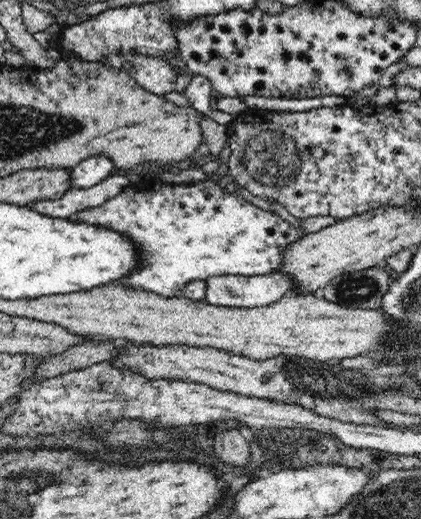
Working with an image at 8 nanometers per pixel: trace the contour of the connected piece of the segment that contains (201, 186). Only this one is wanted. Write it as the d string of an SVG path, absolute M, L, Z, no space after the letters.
M144 178L139 184L129 184L101 206L88 207L73 216L75 220L101 226L131 237L141 249L141 266L114 284L143 289L164 297L179 297L183 287L193 280L236 274L255 276L279 270L287 246L305 236L305 231L291 226L281 216L266 212L242 196L227 193L213 181L164 183L159 178Z

